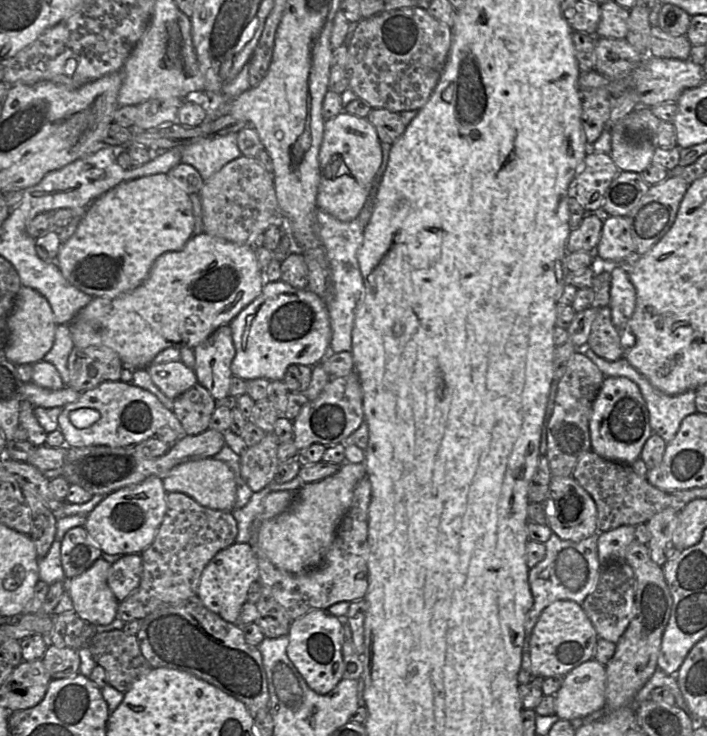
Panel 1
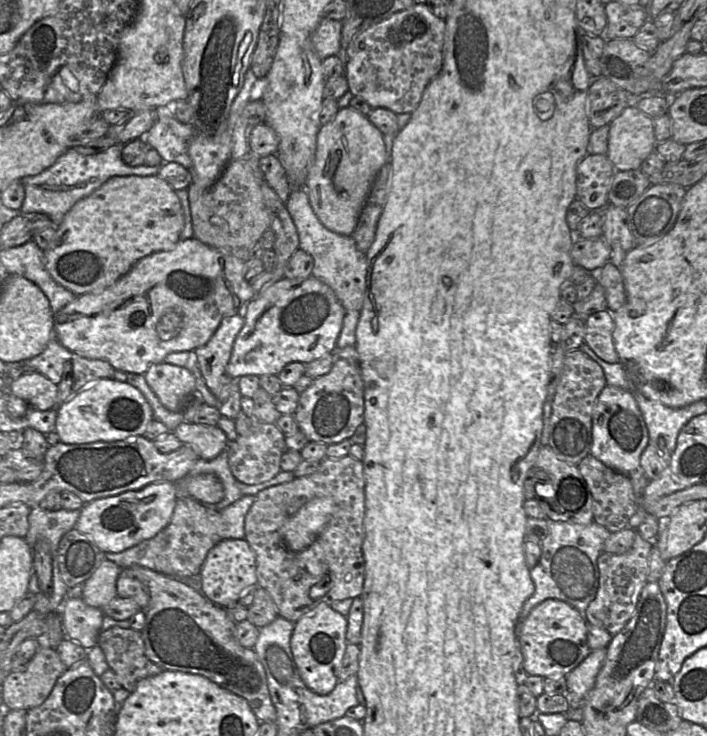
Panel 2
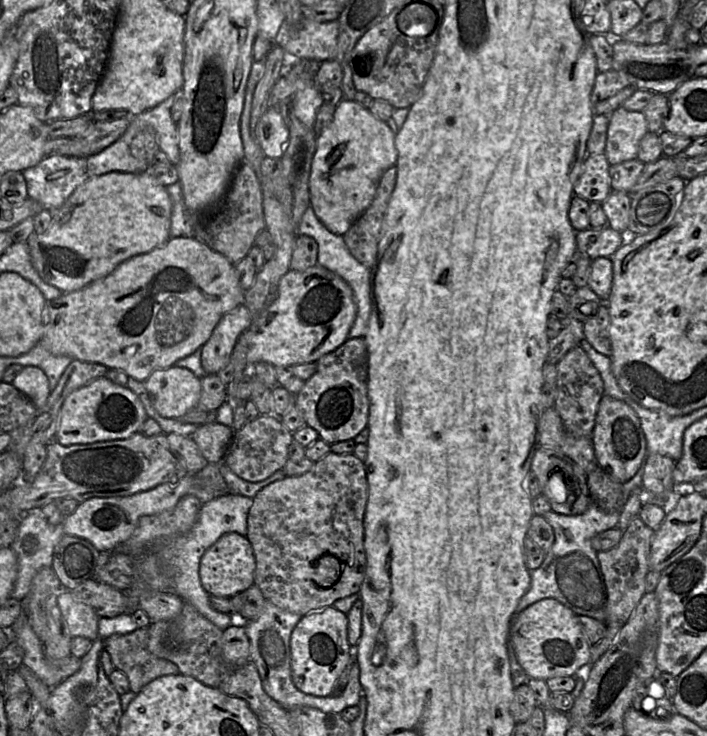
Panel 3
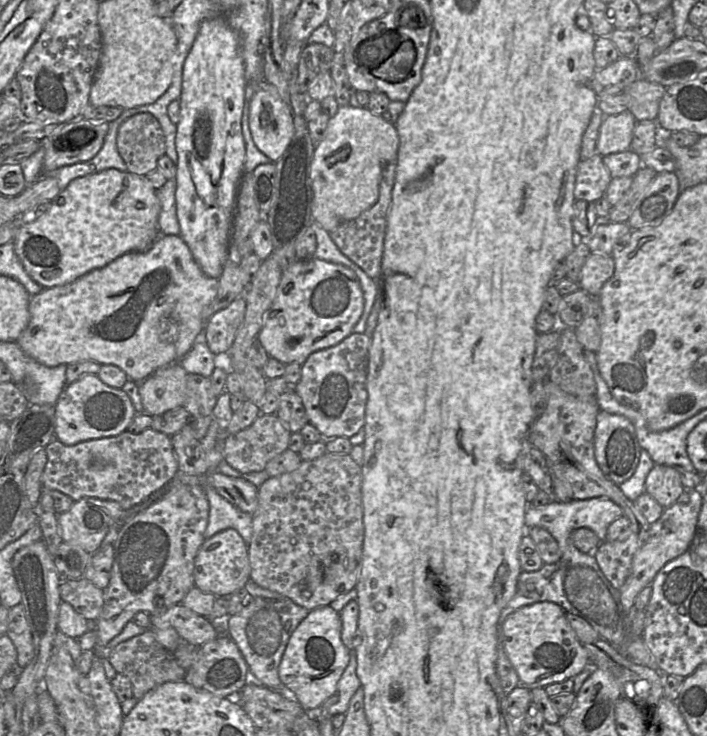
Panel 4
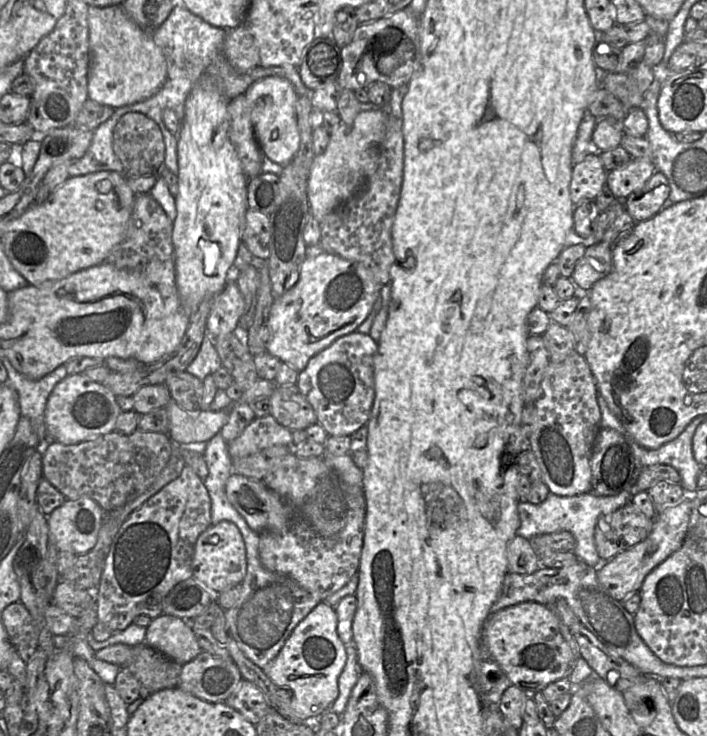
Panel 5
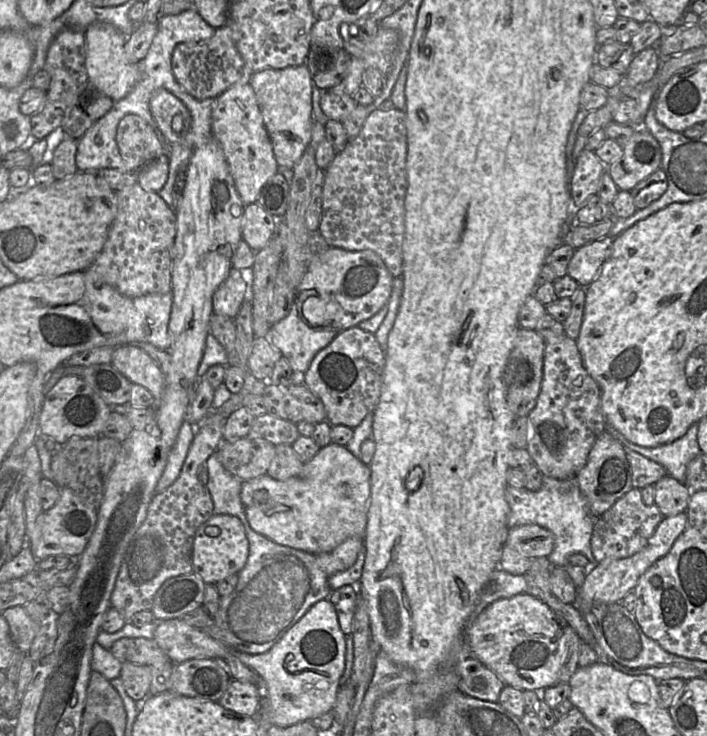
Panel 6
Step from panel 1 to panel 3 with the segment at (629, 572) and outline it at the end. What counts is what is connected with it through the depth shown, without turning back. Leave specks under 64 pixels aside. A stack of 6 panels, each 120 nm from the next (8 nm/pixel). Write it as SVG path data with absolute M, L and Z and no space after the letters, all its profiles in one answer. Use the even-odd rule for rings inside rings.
M637 516L623 532L617 546L607 551L597 552L608 593L606 623L620 623L624 625L646 593L645 583L646 576L650 571L649 555L653 534L654 531Z

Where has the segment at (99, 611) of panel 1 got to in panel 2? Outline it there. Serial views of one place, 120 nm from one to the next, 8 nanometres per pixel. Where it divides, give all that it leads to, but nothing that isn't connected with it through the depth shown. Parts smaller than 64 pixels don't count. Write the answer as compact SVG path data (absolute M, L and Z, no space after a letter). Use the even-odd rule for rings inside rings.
M104 559L96 571L82 584L82 599L101 609L117 596L116 581L122 568Z

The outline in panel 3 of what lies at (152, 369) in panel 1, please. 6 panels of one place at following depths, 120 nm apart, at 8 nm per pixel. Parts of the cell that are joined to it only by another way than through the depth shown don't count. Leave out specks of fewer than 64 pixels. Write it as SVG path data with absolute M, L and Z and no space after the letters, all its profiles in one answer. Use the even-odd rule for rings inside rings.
M177 366L152 371L144 384L153 407L164 418L179 419L197 406L201 395L201 379Z

